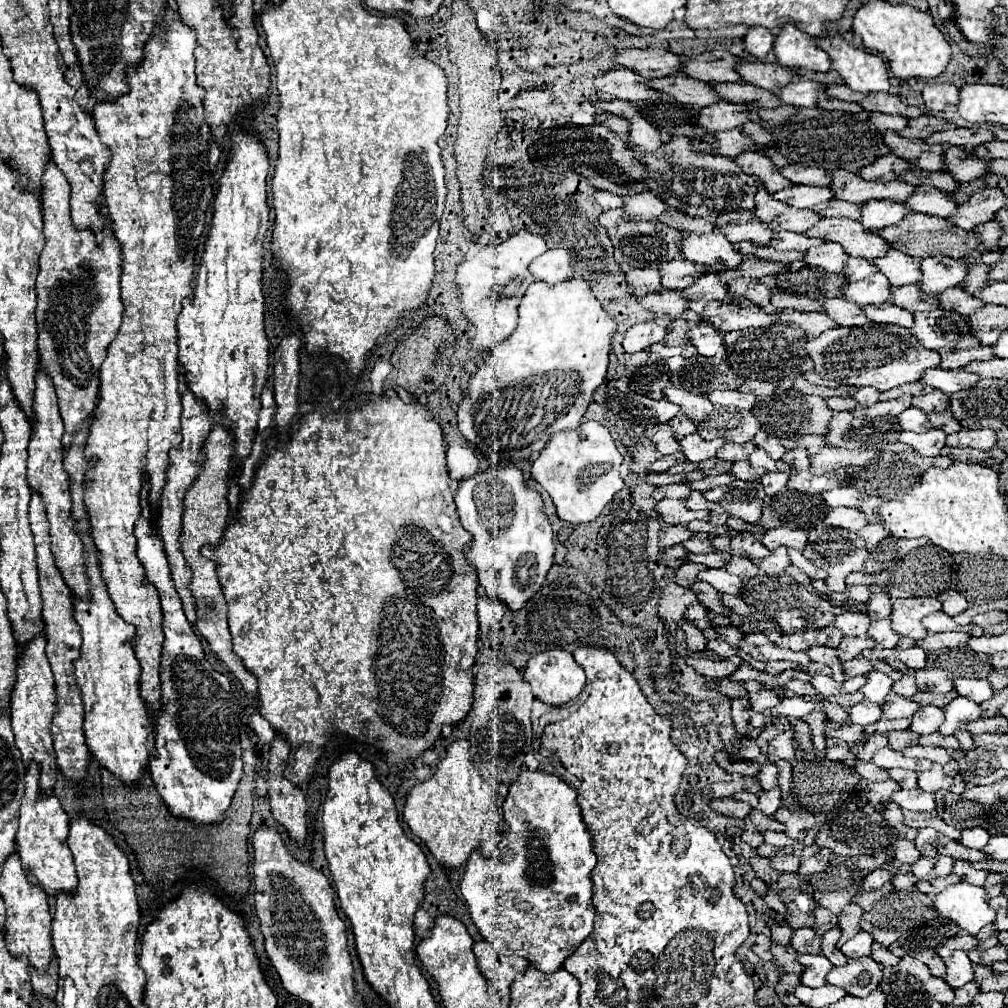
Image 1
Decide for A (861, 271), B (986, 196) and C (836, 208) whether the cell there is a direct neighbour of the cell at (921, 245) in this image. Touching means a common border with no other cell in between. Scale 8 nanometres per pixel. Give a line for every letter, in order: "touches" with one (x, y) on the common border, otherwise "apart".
A: apart
B: touches (958, 226)
C: apart

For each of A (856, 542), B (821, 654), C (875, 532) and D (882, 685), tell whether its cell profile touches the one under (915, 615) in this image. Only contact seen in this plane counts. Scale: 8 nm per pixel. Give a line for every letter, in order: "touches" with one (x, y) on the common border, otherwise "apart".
A: apart
B: apart
C: apart
D: apart

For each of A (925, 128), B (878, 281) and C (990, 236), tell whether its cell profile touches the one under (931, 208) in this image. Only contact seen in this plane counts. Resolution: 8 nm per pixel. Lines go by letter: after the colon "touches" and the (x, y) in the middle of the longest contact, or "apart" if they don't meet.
A: apart
B: apart
C: apart

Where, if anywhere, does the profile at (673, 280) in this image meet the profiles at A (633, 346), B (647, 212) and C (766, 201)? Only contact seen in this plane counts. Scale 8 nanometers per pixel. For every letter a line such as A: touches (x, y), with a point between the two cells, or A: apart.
A: apart
B: apart
C: apart

